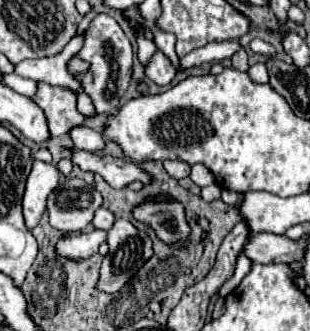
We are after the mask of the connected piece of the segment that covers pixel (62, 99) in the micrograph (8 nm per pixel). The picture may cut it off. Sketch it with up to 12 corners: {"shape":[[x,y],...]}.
{"shape":[[38,83],[32,101],[46,113],[50,137],[88,119],[70,87]]}

